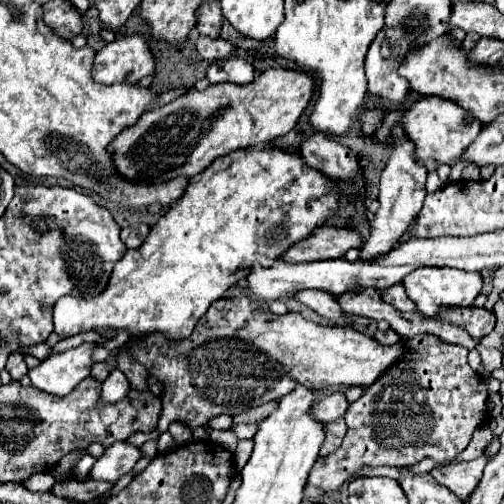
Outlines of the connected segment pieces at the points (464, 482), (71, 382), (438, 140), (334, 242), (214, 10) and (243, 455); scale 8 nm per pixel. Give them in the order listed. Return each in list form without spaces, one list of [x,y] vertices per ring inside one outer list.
[[[486,459],[458,461],[444,467],[434,467],[430,471],[430,477],[434,477],[436,483],[448,487],[456,497],[466,499],[482,479],[482,471],[486,464]]]
[[[82,343],[76,349],[50,355],[40,365],[30,369],[28,377],[36,389],[64,397],[90,375],[90,367],[92,343]]]
[[[424,97],[416,101],[410,109],[406,109],[404,117],[404,131],[406,135],[416,143],[416,157],[418,161],[428,161],[434,159],[438,163],[450,163],[456,165],[462,161],[468,145],[482,133],[484,125],[470,117],[466,109],[456,105],[450,99],[442,97]]]
[[[318,227],[306,239],[288,247],[280,259],[284,263],[310,263],[320,259],[338,259],[352,247],[362,247],[362,237],[358,231]]]
[[[210,1],[210,3],[204,3],[200,7],[196,29],[198,29],[200,35],[218,39],[220,37],[220,29],[222,29],[222,21],[224,21],[224,15],[222,15],[220,3],[218,1]]]
[[[240,439],[234,453],[234,463],[238,469],[242,469],[242,465],[250,459],[250,453],[252,453],[252,439]]]

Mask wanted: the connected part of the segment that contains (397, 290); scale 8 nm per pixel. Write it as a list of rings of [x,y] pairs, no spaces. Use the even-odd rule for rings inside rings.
[[[402,283],[392,285],[390,289],[382,291],[382,299],[384,299],[386,303],[390,303],[392,307],[396,307],[398,311],[412,311],[412,313],[418,313],[418,309],[416,309],[414,301],[410,301],[410,299],[408,299],[406,289],[404,289],[404,285],[402,285]]]

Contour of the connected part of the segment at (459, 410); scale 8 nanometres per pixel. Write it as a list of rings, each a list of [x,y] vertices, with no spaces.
[[[418,335],[404,341],[404,355],[394,365],[390,365],[374,381],[374,385],[366,387],[364,395],[358,401],[350,403],[346,413],[348,431],[342,445],[332,455],[318,457],[318,461],[310,469],[308,485],[322,491],[336,491],[344,483],[354,481],[356,473],[362,467],[408,467],[426,457],[442,463],[456,459],[468,447],[474,429],[488,419],[486,381],[468,365],[468,351],[434,335]]]

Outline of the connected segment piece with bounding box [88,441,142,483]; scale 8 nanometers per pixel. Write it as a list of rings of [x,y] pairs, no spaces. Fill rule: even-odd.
[[[118,441],[110,445],[102,457],[94,463],[88,477],[100,479],[100,481],[118,481],[122,475],[130,473],[134,463],[142,457],[140,449],[128,441]]]

